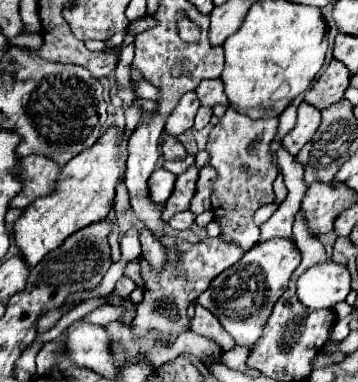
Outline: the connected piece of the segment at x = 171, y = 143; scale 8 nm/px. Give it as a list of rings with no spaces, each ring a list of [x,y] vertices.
[[[165,135],[163,141],[161,141],[161,153],[165,159],[185,159],[187,153],[185,153],[185,147],[171,135]]]

